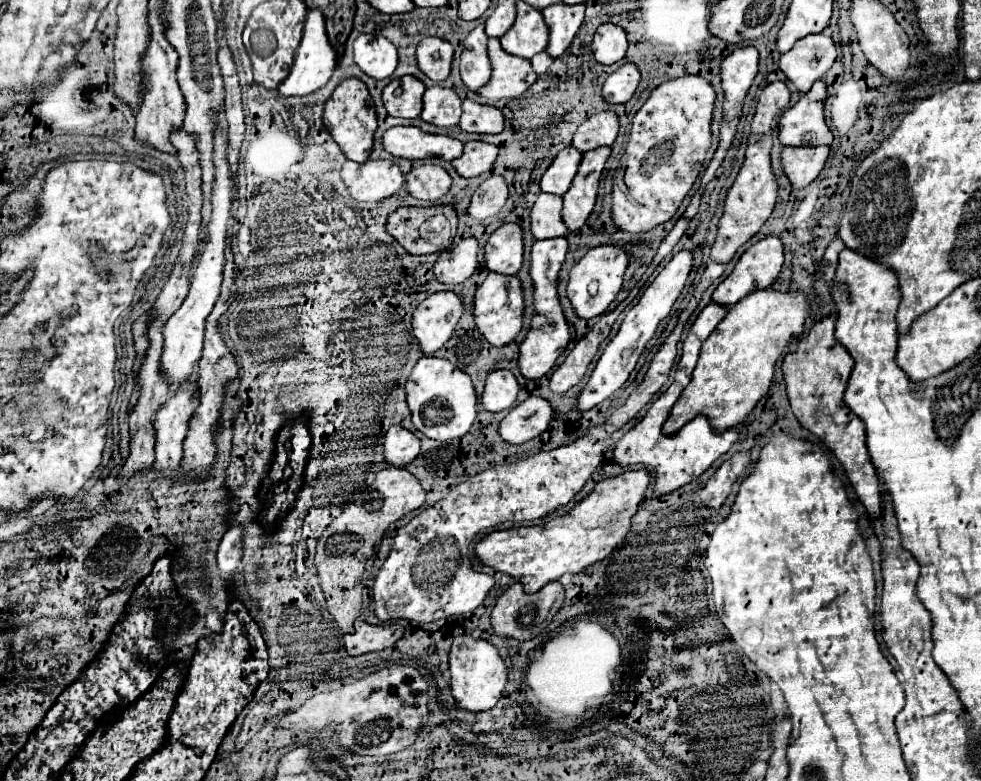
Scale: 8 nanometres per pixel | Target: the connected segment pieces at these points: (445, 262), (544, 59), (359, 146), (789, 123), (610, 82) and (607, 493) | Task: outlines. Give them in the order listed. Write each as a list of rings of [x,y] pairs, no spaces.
[[[474,237],[462,239],[456,247],[446,249],[438,255],[432,273],[440,283],[458,285],[476,271],[476,255],[478,241]]]
[[[542,51],[542,53],[534,55],[534,57],[530,59],[530,63],[532,63],[532,69],[536,69],[536,73],[538,73],[538,75],[542,75],[542,73],[550,67],[552,57],[548,57],[548,53],[546,53],[546,51]]]
[[[344,79],[324,105],[324,127],[328,129],[328,133],[332,133],[342,153],[356,163],[368,159],[372,151],[372,135],[376,131],[376,123],[378,119],[376,119],[372,97],[360,79]]]
[[[816,81],[812,89],[778,121],[778,139],[784,147],[832,145],[832,131],[824,121],[826,83]]]
[[[626,63],[606,79],[602,87],[602,97],[608,103],[616,103],[616,105],[626,103],[632,99],[638,81],[640,81],[640,71],[632,63]]]
[[[628,471],[620,477],[600,481],[594,491],[574,505],[574,509],[544,525],[512,527],[492,531],[474,545],[474,555],[482,565],[502,571],[516,579],[526,593],[536,593],[546,583],[560,579],[564,573],[580,573],[608,557],[630,531],[630,519],[638,511],[650,475],[646,471]]]

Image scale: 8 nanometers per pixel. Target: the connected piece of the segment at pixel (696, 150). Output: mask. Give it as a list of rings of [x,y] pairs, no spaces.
[[[698,75],[670,79],[650,93],[648,101],[640,107],[640,111],[632,119],[630,139],[620,165],[624,169],[624,187],[612,189],[612,221],[616,229],[622,229],[626,233],[642,233],[674,217],[682,199],[686,197],[696,177],[700,175],[706,151],[710,149],[712,141],[710,123],[712,123],[714,101],[716,93],[712,85]]]

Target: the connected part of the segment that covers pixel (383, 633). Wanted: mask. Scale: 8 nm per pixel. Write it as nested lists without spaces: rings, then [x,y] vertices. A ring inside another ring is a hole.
[[[356,621],[354,633],[344,635],[344,643],[346,643],[348,655],[356,657],[356,655],[392,647],[402,637],[402,633],[404,633],[404,627],[398,623],[376,627],[376,625],[368,625],[364,621]]]

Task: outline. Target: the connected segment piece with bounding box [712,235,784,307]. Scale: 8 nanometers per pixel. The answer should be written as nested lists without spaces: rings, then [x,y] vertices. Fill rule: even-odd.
[[[764,237],[762,241],[754,243],[742,257],[740,261],[736,263],[734,271],[716,287],[714,295],[712,295],[712,301],[722,305],[722,307],[730,307],[734,303],[738,303],[742,297],[758,291],[758,289],[766,289],[770,287],[778,275],[780,275],[780,267],[782,267],[782,261],[784,261],[784,247],[782,247],[782,241],[778,237]]]

